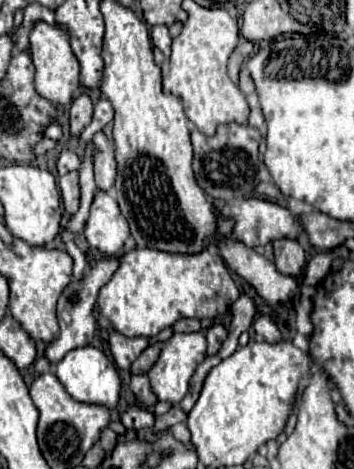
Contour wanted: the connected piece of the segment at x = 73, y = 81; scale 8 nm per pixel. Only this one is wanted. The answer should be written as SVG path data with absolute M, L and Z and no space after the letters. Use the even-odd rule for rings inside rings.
M38 22L30 34L32 60L36 66L36 90L40 96L50 100L52 104L70 104L80 90L80 64L70 48L70 40L60 26L48 26Z

